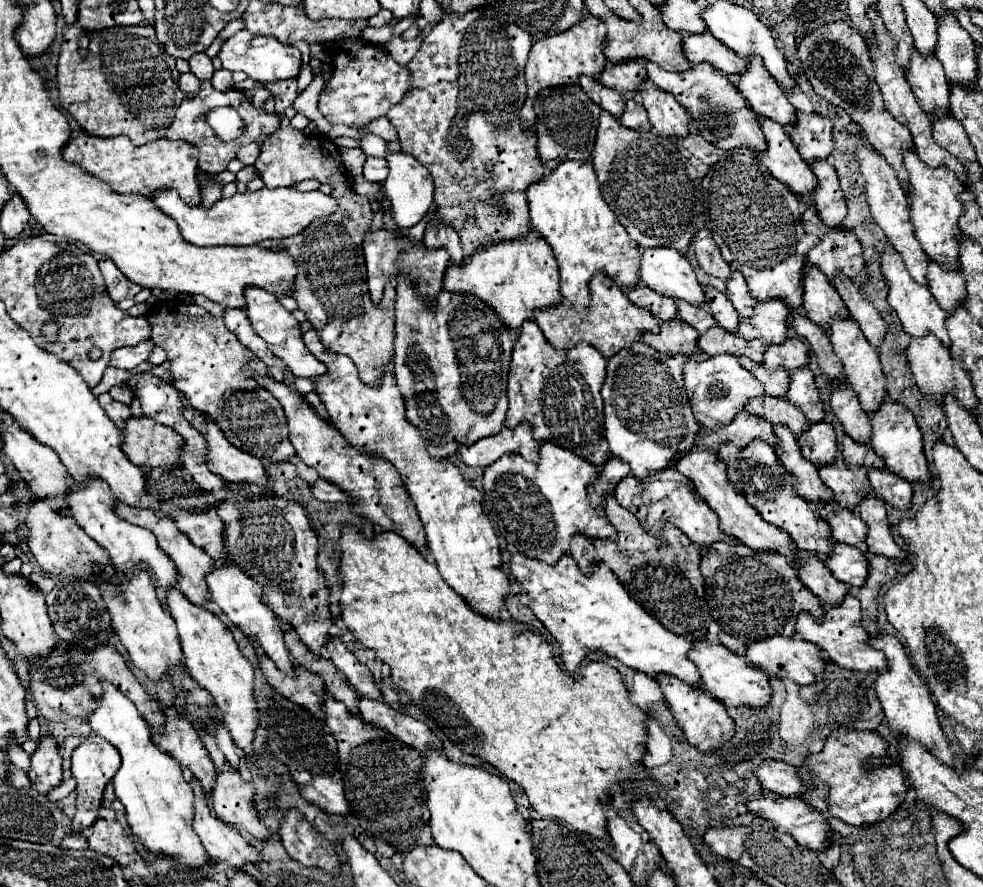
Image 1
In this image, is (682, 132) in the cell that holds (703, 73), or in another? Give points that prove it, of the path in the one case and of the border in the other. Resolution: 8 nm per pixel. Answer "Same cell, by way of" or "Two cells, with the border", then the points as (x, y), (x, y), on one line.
Two cells, with the border (648, 79), (658, 86), (659, 89), (672, 94), (678, 101), (678, 104), (681, 104), (687, 110), (693, 124)

